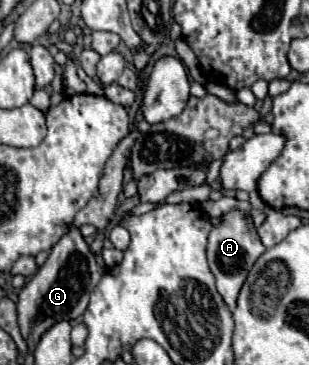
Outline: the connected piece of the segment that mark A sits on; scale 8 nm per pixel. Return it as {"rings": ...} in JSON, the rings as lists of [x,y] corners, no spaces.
{"rings":[[[230,211],[228,215],[222,217],[220,225],[214,225],[210,237],[208,237],[208,265],[212,273],[216,275],[216,289],[234,311],[236,299],[238,299],[238,289],[242,289],[242,281],[246,281],[246,273],[250,271],[250,265],[266,251],[266,247],[260,243],[260,237],[254,229],[254,223],[244,217],[240,211]]]}

